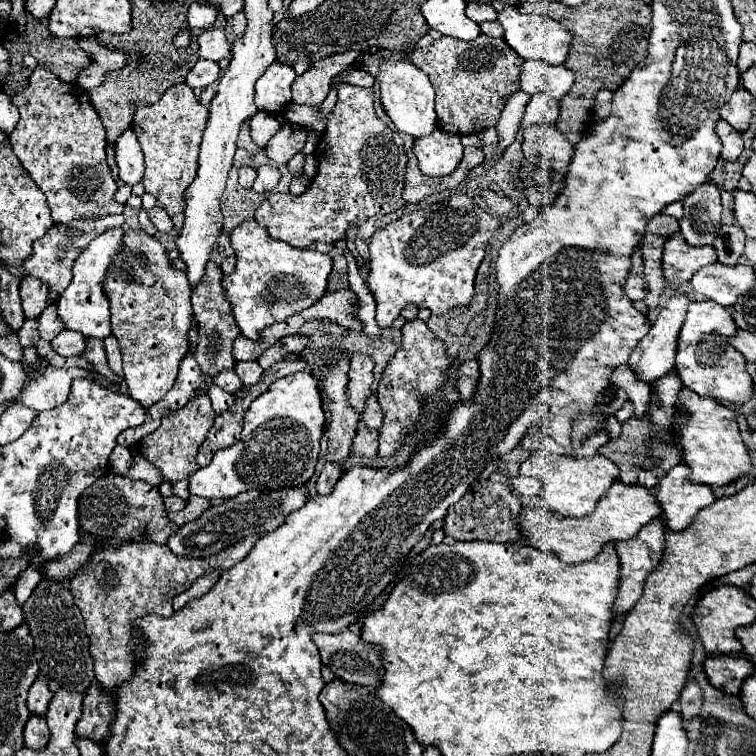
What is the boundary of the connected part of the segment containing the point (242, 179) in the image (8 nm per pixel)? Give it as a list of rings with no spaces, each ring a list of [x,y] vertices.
[[[241,167],[241,171],[239,171],[239,185],[245,187],[245,189],[251,189],[255,177],[257,177],[257,173],[255,173],[253,167]]]

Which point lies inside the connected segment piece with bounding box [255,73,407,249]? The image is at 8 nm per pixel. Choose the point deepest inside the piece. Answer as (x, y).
(361, 170)

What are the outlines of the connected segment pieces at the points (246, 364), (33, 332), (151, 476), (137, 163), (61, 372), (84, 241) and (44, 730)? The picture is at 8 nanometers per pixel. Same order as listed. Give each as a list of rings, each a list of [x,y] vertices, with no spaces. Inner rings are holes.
[[[241,361],[233,369],[241,377],[243,385],[255,385],[261,379],[261,375],[263,375],[263,369],[259,367],[257,361]]]
[[[37,317],[35,319],[27,319],[23,323],[23,327],[17,331],[17,337],[19,337],[19,343],[23,347],[29,347],[29,345],[35,345],[37,339],[39,339],[39,331],[37,331]]]
[[[137,451],[133,453],[133,467],[125,473],[125,477],[143,480],[153,486],[159,486],[163,482],[160,471],[155,469],[147,459],[143,459]]]
[[[125,131],[115,141],[115,159],[119,167],[119,179],[127,185],[135,185],[141,181],[143,171],[143,155],[133,131]]]
[[[43,365],[39,367],[31,379],[25,381],[25,389],[21,391],[21,395],[13,401],[33,409],[33,411],[45,411],[45,409],[53,409],[57,405],[61,405],[71,391],[71,383],[73,379],[89,379],[97,383],[97,377],[93,373],[87,373],[85,369],[57,369],[51,365]]]
[[[107,215],[107,217],[99,217],[99,219],[77,219],[65,225],[53,225],[41,239],[37,239],[33,243],[33,253],[29,255],[29,259],[25,259],[25,271],[31,277],[41,279],[47,287],[49,287],[49,299],[57,299],[63,289],[69,285],[69,281],[73,279],[73,261],[87,249],[87,245],[99,237],[101,233],[105,233],[111,227],[121,227],[125,221],[123,215]]]
[[[31,715],[25,725],[25,745],[31,749],[43,749],[49,741],[49,727],[45,717]]]

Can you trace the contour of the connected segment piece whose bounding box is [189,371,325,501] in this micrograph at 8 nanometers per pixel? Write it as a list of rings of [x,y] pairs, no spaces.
[[[297,371],[287,377],[281,377],[273,381],[269,389],[251,403],[251,409],[245,413],[241,439],[235,445],[217,451],[207,467],[201,467],[189,475],[189,491],[191,495],[201,495],[209,501],[215,501],[235,497],[237,493],[247,489],[283,489],[291,485],[301,485],[309,481],[315,473],[323,427],[325,427],[325,411],[321,405],[317,379],[309,371]]]

